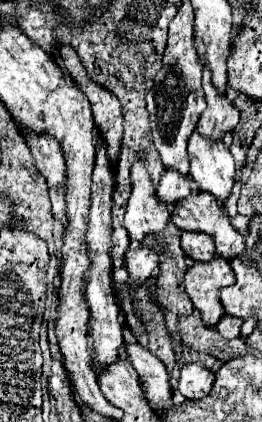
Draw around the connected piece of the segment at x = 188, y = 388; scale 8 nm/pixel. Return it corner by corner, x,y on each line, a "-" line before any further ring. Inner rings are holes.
192,362
180,370
178,390
184,398
204,398
214,386
214,374
202,364

